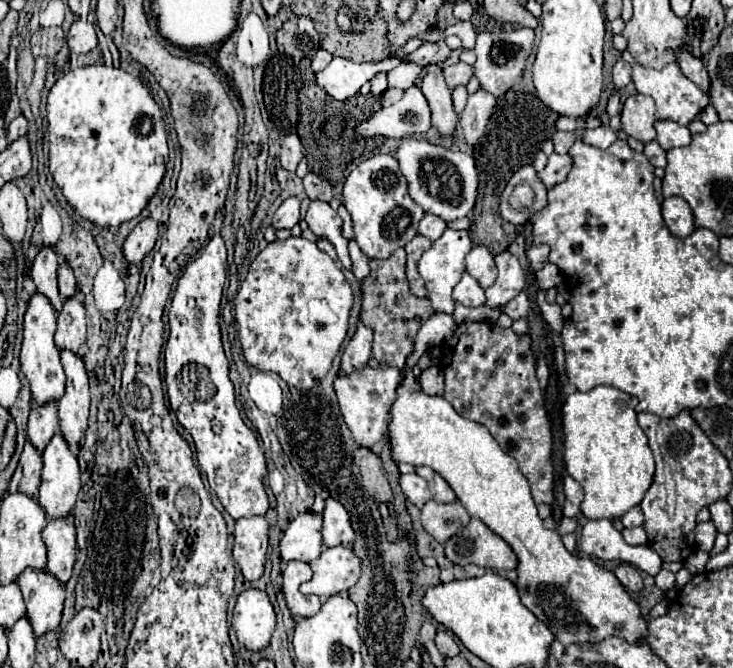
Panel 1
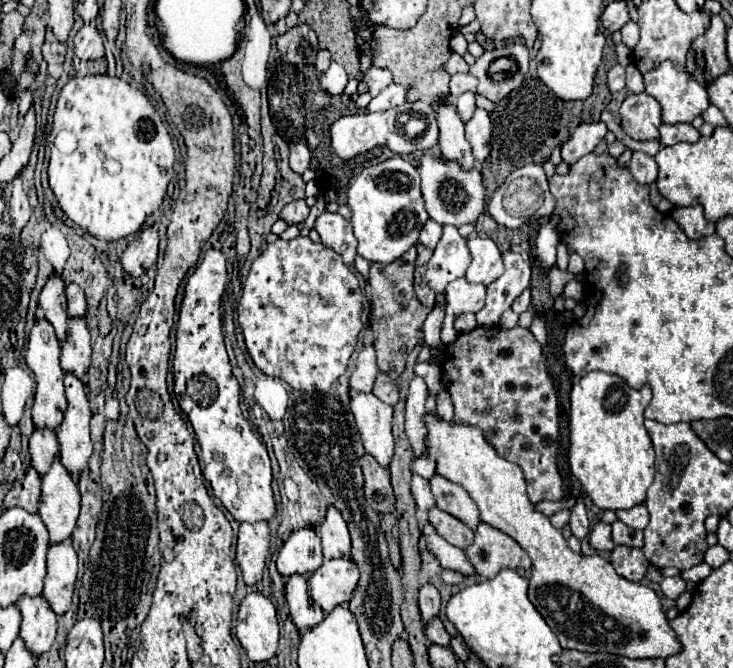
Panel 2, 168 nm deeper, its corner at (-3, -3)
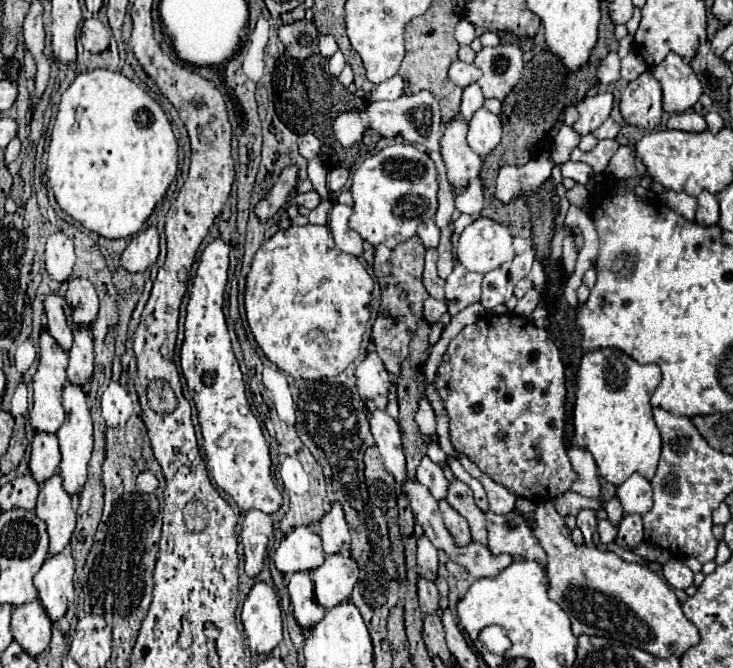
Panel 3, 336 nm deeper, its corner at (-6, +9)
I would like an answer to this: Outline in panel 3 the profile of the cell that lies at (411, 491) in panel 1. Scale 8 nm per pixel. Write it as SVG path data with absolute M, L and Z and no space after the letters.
M423 456L419 468L417 468L417 480L429 488L431 496L441 500L447 494L447 484L449 480L443 476L443 470L439 464L435 464L429 456Z

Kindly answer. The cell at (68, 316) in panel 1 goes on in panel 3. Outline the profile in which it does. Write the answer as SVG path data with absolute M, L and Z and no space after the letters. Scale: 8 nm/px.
M79 324L73 332L73 346L69 350L67 378L71 384L83 386L93 374L93 338L89 326Z

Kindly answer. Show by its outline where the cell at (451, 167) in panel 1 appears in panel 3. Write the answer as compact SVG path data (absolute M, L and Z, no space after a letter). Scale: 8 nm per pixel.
M473 178L469 180L465 192L459 192L455 194L455 208L463 214L471 214L471 216L477 216L481 212L481 206L483 206L483 184L481 184L481 178Z

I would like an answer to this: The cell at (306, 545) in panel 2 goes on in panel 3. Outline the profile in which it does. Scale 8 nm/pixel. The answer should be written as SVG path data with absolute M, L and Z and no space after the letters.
M297 526L291 534L287 534L277 552L275 566L279 572L299 572L299 570L315 570L323 564L325 552L321 548L321 538L309 526Z

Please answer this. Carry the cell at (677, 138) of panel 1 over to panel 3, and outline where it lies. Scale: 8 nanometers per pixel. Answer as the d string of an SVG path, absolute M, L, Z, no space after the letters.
M687 110L681 114L671 114L667 128L685 130L685 132L703 132L703 130L707 130L707 124L701 114L697 114L695 110Z

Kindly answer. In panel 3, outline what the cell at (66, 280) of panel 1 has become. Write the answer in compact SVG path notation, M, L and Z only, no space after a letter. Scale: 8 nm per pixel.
M71 278L67 282L65 292L67 304L73 310L73 322L75 324L91 324L99 310L99 298L95 292L95 286L87 278Z

